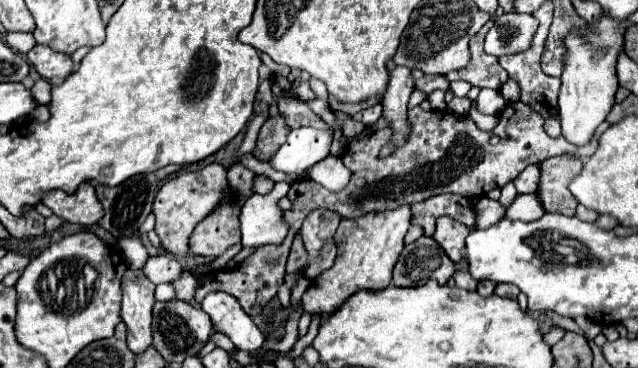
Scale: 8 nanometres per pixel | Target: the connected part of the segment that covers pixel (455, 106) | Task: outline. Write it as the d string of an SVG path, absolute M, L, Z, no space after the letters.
M466 96L464 98L454 98L450 102L450 112L456 114L456 116L464 116L464 114L468 114L468 110L470 110L470 100Z

